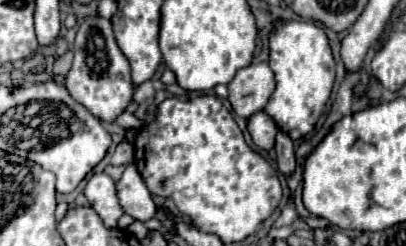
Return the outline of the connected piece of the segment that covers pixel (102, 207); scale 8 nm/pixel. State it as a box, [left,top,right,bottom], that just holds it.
[84,173,124,229]

